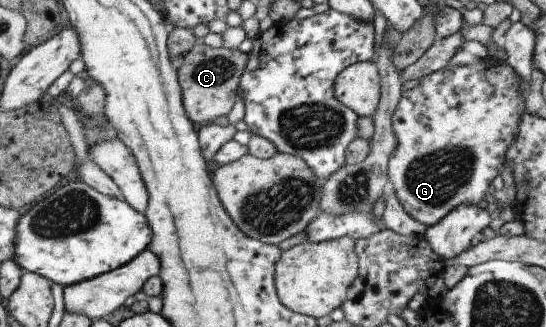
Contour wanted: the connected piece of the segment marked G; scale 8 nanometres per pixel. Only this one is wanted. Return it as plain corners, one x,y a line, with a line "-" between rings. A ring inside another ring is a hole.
488,56
470,66
447,64
430,76
424,75
412,90
401,93
393,116
398,146
390,159
388,174
402,208
412,218
432,226
460,204
483,202
486,188
491,187
492,178
499,174
506,150
518,134
520,114
524,110
518,76
508,64

